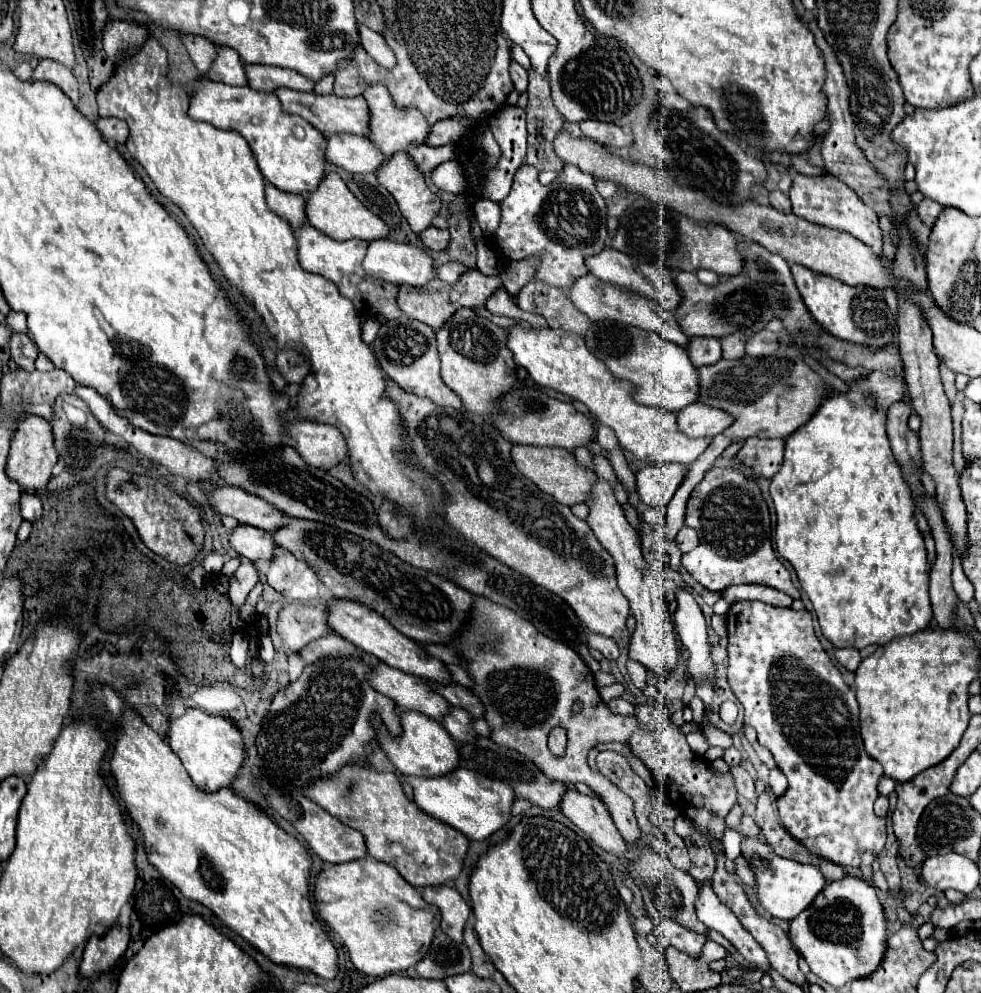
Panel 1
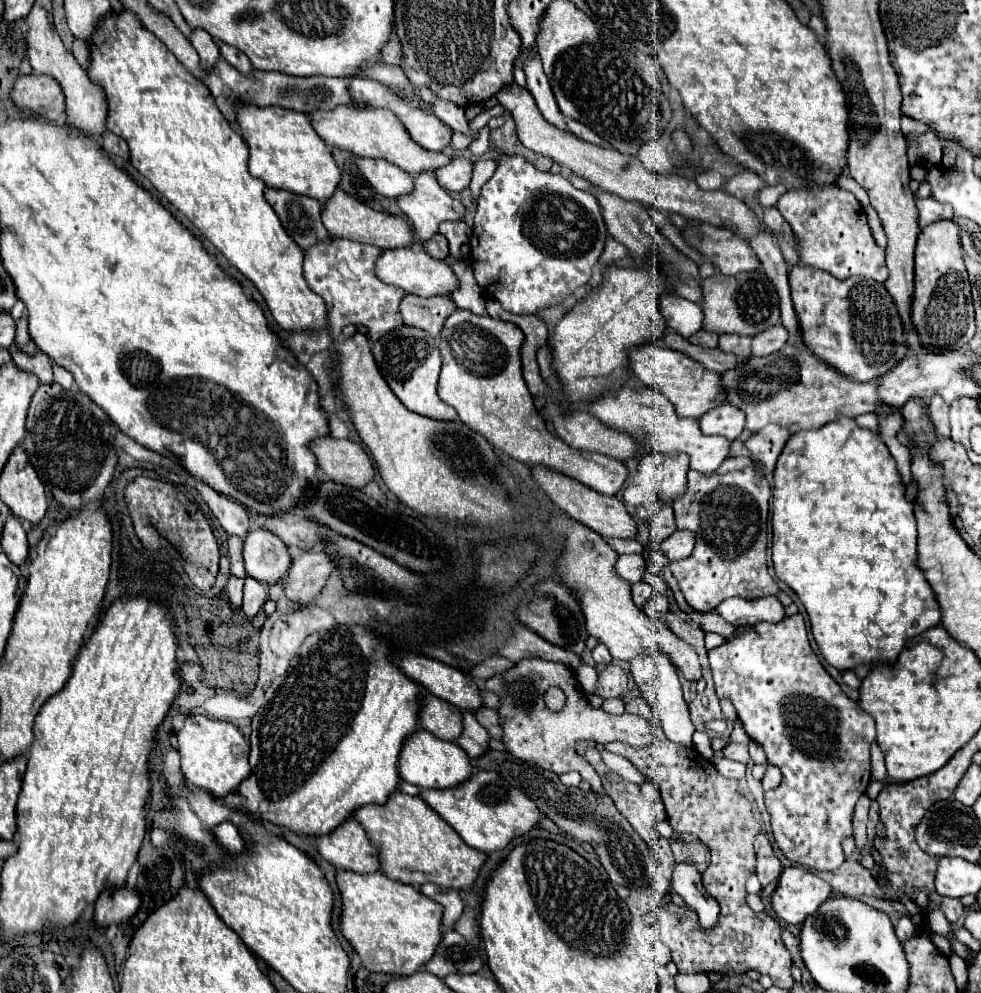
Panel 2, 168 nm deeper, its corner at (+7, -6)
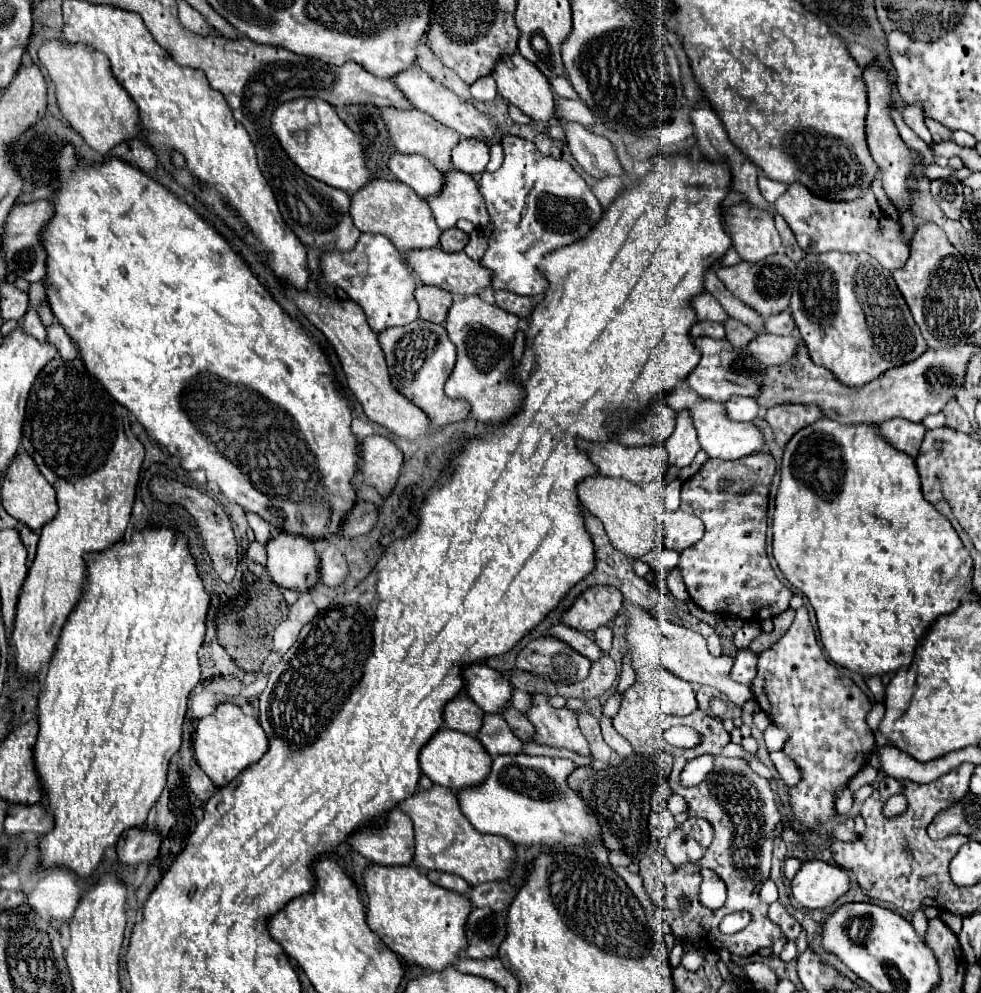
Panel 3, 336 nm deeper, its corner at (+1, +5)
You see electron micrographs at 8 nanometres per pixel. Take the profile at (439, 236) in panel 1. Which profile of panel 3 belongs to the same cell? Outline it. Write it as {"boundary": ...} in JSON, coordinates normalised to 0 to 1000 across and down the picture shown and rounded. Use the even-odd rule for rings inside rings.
{"boundary":[[[457,230],[457,232],[453,232],[451,238],[449,238],[449,250],[451,250],[453,254],[469,254],[469,252],[473,252],[473,248],[475,248],[477,244],[479,244],[477,236],[473,236],[473,234],[467,232],[467,230]]]}

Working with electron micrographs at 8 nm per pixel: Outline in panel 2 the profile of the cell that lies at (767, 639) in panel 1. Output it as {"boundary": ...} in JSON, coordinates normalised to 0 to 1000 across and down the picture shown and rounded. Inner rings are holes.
{"boundary":[[[815,617],[797,623],[795,627],[771,627],[765,631],[754,633],[752,641],[746,641],[740,650],[722,656],[722,664],[724,664],[724,672],[728,678],[728,688],[730,688],[730,698],[732,702],[742,702],[752,718],[752,724],[756,726],[762,742],[767,742],[771,748],[775,748],[781,756],[783,768],[791,770],[797,774],[797,789],[787,795],[781,797],[781,815],[785,819],[785,831],[787,831],[787,841],[791,851],[795,853],[795,857],[805,865],[811,867],[818,873],[824,875],[834,875],[834,877],[850,877],[858,871],[858,845],[869,841],[869,819],[871,819],[871,811],[877,805],[877,801],[883,799],[883,793],[887,789],[887,746],[893,742],[893,734],[891,734],[891,724],[877,714],[875,708],[871,708],[858,694],[856,690],[842,678],[842,674],[838,672],[834,660],[828,656],[826,646],[824,646],[824,637],[822,637],[822,629]]]}

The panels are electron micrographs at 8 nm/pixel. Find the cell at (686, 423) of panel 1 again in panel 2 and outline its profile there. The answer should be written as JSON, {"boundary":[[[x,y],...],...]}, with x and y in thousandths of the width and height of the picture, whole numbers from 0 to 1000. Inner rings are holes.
{"boundary":[[[738,406],[714,420],[714,432],[720,438],[738,438],[742,444],[748,444],[758,432],[758,418],[752,410]]]}

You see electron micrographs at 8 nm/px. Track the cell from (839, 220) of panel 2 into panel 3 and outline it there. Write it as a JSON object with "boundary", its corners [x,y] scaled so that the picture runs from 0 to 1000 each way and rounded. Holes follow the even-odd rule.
{"boundary":[[[809,183],[791,201],[791,211],[799,218],[820,254],[883,254],[905,272],[922,270],[926,262],[926,246],[917,238],[917,226],[895,209],[887,191],[881,191],[881,195],[873,201],[850,203],[830,197],[820,185]]]}

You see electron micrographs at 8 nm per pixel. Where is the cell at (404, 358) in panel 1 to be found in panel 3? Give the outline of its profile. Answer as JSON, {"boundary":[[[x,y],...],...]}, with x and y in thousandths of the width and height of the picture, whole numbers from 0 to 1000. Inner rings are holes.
{"boundary":[[[426,320],[420,326],[391,332],[389,336],[385,336],[385,342],[393,359],[400,387],[420,407],[430,411],[444,431],[477,421],[477,407],[473,407],[471,403],[461,403],[453,397],[453,385],[465,365],[465,350],[449,326],[432,324]]]}

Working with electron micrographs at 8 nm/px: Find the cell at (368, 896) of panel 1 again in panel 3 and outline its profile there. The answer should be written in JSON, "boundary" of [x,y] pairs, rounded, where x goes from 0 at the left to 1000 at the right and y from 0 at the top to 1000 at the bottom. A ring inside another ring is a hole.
{"boundary":[[[377,870],[371,876],[371,896],[375,902],[373,926],[377,937],[412,969],[449,977],[467,967],[467,959],[475,951],[475,924],[481,916],[475,902],[440,890],[424,872]]]}

